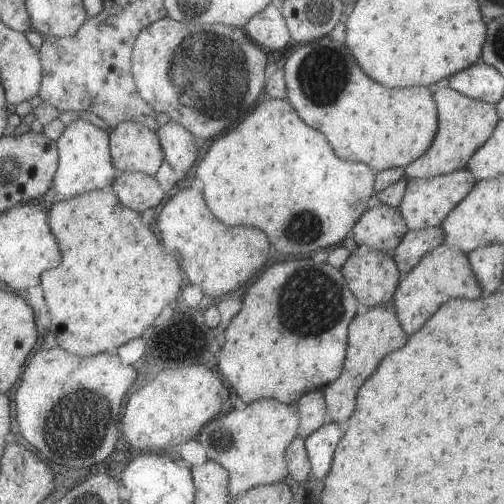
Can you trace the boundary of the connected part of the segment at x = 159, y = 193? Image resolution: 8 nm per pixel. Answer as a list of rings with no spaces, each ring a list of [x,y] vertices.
[[[144,172],[119,174],[112,190],[119,195],[124,205],[137,212],[159,206],[166,192],[156,176]]]

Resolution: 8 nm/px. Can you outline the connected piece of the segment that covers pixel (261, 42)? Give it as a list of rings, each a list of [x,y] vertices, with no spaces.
[[[271,3],[265,10],[256,14],[245,26],[251,40],[259,46],[268,48],[269,52],[283,50],[289,46],[292,34],[285,15],[275,3]]]

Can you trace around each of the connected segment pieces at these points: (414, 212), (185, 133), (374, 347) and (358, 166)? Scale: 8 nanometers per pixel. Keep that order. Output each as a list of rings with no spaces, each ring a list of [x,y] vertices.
[[[467,167],[430,179],[409,178],[407,194],[400,206],[408,227],[423,230],[443,226],[445,219],[470,194],[478,181],[474,172]]]
[[[173,120],[159,127],[157,132],[162,140],[166,160],[180,175],[184,175],[199,160],[196,136],[188,128]]]
[[[393,303],[379,305],[357,315],[350,324],[350,344],[343,374],[323,388],[328,406],[329,421],[345,422],[355,414],[358,407],[360,388],[378,370],[382,360],[391,352],[398,351],[409,342],[410,335],[399,320],[398,310]]]
[[[265,99],[259,103],[259,106],[237,127],[222,134],[217,140],[213,140],[212,145],[201,159],[196,168],[196,177],[203,182],[203,194],[206,196],[207,204],[223,224],[231,227],[254,226],[263,229],[268,236],[271,236],[273,248],[277,248],[281,254],[291,254],[291,256],[301,256],[301,254],[311,254],[315,250],[323,250],[329,246],[341,244],[345,238],[352,236],[355,225],[359,219],[368,211],[369,198],[375,193],[377,172],[365,163],[354,163],[353,161],[343,160],[334,149],[334,145],[319,129],[313,128],[307,124],[302,116],[299,116],[295,107],[289,100]]]

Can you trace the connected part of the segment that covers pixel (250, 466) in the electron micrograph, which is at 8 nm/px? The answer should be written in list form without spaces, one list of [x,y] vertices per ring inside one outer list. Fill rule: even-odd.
[[[261,399],[243,410],[227,408],[203,427],[198,440],[205,448],[207,458],[222,464],[230,472],[230,493],[236,498],[250,488],[283,482],[290,476],[286,452],[299,436],[301,419],[297,405]]]

